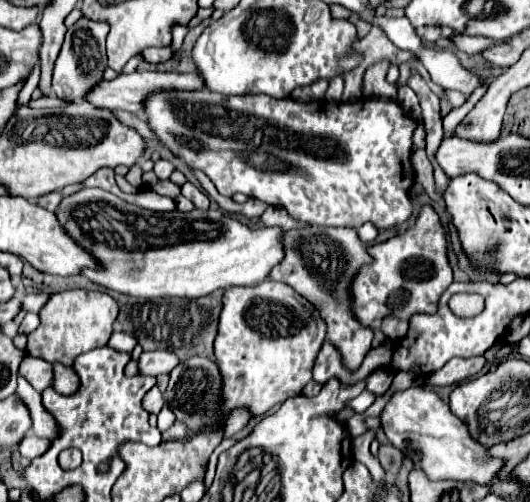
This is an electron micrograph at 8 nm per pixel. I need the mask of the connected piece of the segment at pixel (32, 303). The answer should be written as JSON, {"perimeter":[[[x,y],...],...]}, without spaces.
{"perimeter":[[[36,293],[36,295],[26,295],[22,299],[22,309],[38,313],[38,309],[48,301],[48,293]]]}

